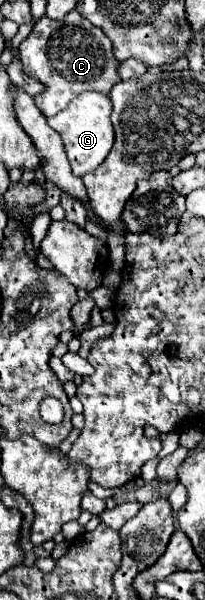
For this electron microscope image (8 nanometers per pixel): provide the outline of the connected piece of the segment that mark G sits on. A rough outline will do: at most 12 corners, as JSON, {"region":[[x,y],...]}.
{"region":[[79,93],[47,123],[83,177],[113,147],[111,99]]}

